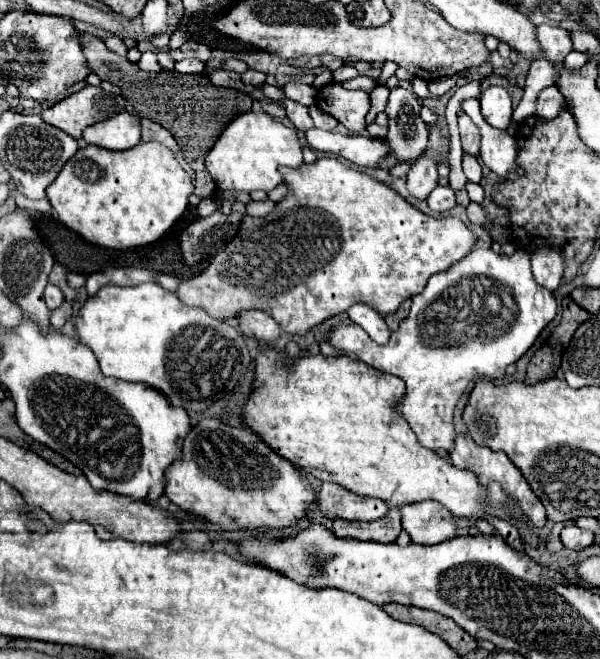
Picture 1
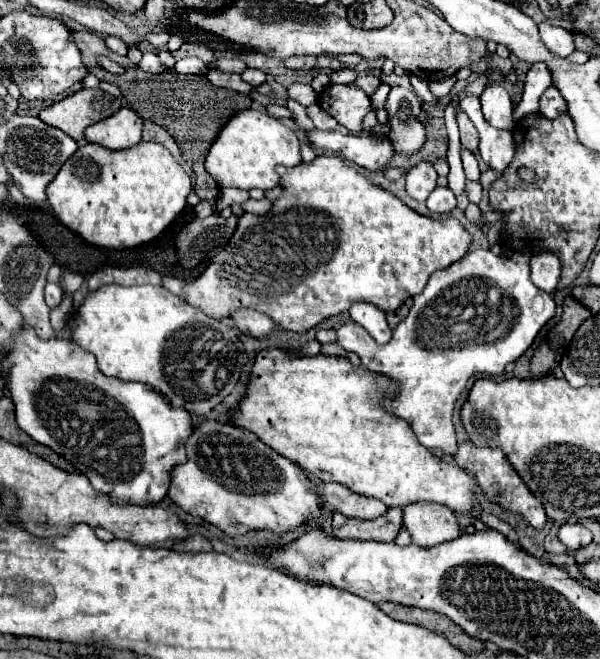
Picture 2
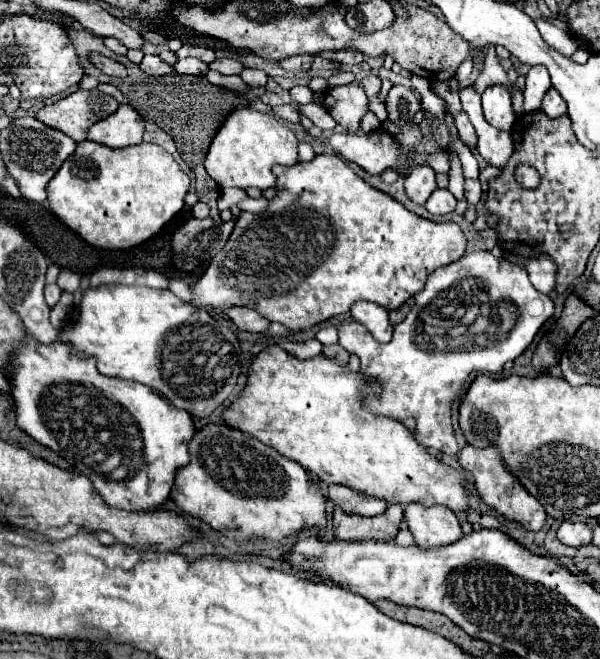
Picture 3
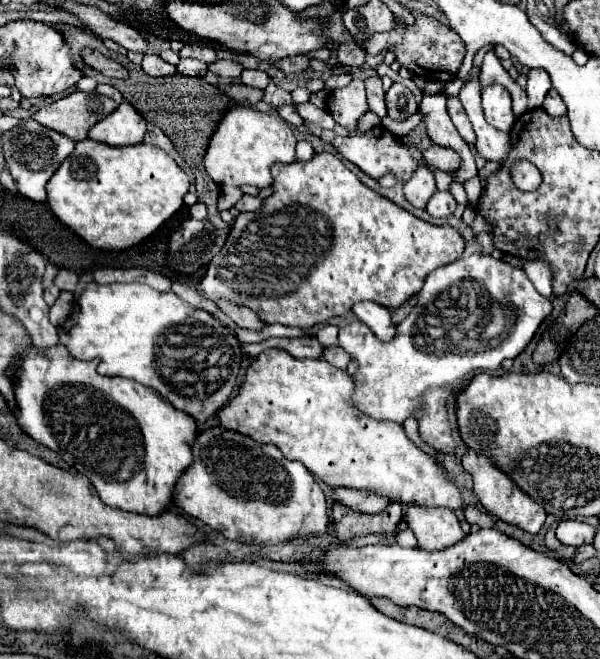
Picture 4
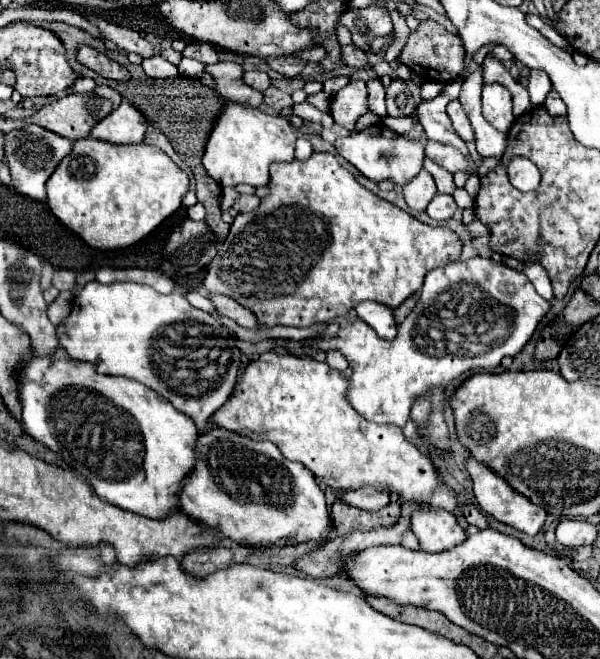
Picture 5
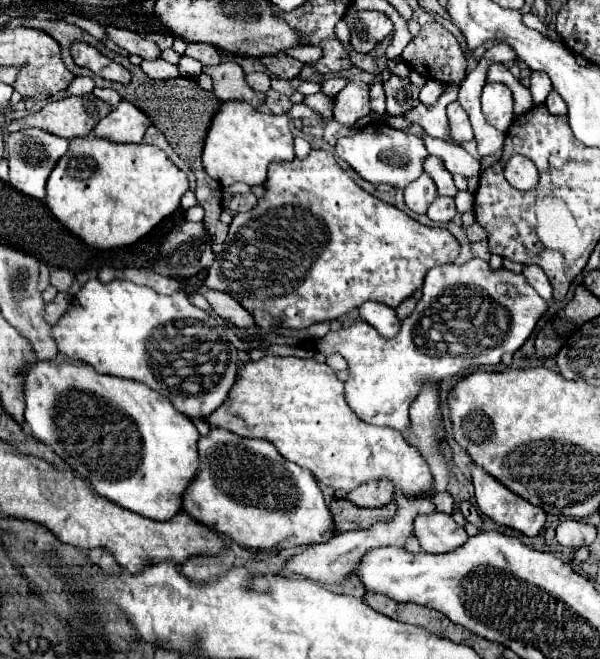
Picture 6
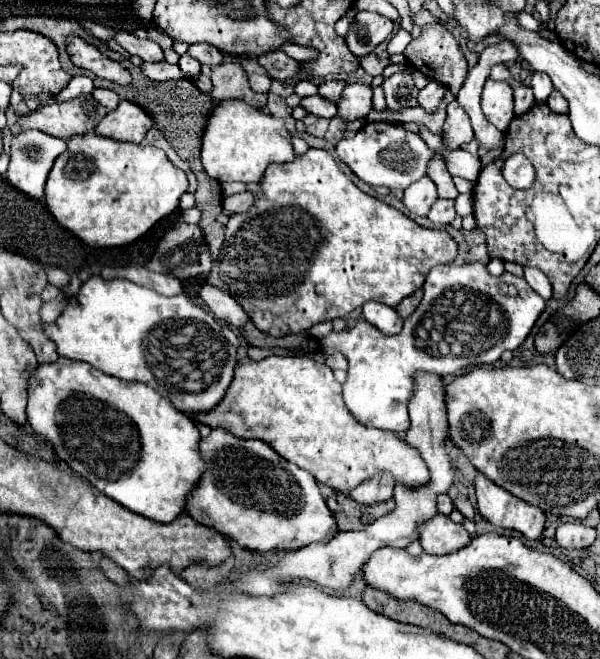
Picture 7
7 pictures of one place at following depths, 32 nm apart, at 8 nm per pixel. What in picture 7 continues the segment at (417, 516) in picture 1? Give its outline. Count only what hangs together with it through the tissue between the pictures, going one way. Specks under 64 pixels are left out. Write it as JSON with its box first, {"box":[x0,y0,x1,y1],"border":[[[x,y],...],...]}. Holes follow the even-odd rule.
{"box":[420,514,470,554],"border":[[[436,514],[432,520],[420,524],[420,544],[428,554],[452,554],[470,542],[470,534],[462,524],[454,524],[448,516]]]}

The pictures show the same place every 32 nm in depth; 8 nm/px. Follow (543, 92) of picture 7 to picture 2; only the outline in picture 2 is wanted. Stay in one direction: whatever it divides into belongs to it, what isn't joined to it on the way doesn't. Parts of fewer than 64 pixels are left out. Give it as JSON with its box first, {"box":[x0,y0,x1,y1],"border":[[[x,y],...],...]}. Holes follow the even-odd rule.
{"box":[514,62,552,120],"border":[[[542,62],[540,64],[532,64],[528,74],[526,74],[526,80],[524,80],[522,100],[520,100],[518,108],[514,110],[514,120],[520,120],[520,118],[536,112],[540,96],[550,86],[552,86],[552,78],[550,78],[550,72],[548,72],[546,64],[542,64]]]}

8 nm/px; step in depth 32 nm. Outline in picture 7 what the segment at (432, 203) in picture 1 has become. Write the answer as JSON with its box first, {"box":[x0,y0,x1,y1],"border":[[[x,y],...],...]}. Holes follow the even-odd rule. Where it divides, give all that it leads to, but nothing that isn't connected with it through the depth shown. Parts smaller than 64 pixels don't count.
{"box":[428,198,456,224],"border":[[[438,198],[428,214],[428,218],[434,222],[434,224],[452,224],[452,220],[456,218],[456,210],[454,210],[454,200],[442,200]]]}

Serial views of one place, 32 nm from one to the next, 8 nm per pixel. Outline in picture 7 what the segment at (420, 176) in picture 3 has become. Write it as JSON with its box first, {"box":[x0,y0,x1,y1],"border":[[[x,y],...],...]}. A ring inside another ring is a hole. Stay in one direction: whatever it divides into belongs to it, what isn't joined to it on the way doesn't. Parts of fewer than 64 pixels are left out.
{"box":[404,176,438,216],"border":[[[424,176],[420,180],[416,180],[414,184],[410,184],[406,190],[404,190],[404,206],[416,214],[416,216],[428,216],[432,204],[438,200],[438,192],[436,192],[436,184]]]}

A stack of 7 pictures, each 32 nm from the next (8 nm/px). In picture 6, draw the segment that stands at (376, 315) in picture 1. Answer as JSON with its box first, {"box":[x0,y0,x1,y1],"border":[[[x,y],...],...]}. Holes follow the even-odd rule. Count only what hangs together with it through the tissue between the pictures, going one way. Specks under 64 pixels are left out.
{"box":[360,302,400,338],"border":[[[364,302],[360,308],[360,318],[372,324],[384,338],[392,338],[400,332],[400,320],[396,316],[396,310],[390,306],[384,306],[380,302]]]}

